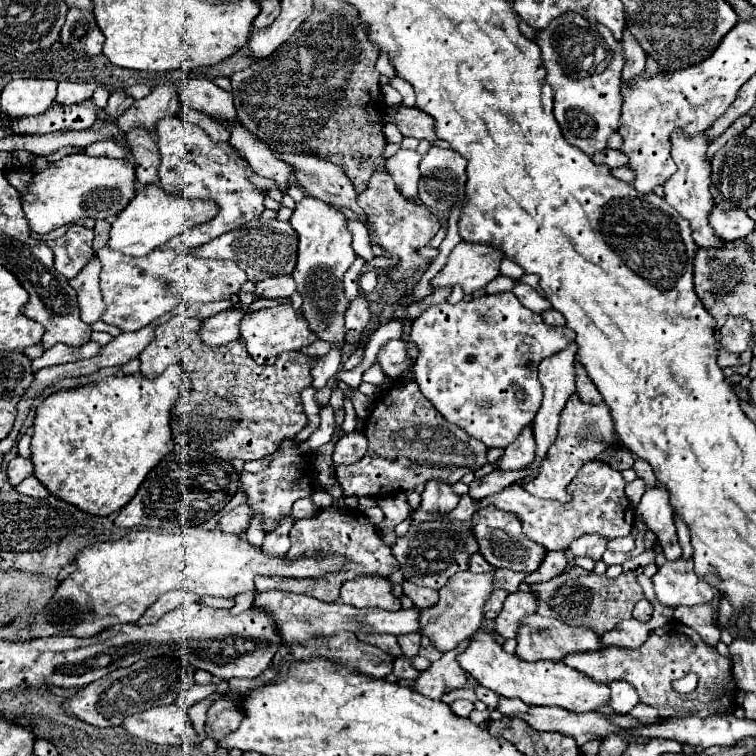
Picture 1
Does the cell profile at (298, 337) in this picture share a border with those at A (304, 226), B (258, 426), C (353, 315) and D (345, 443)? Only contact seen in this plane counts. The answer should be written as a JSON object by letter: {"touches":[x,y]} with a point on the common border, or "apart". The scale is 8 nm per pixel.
{"A":{"touches":[308,326]},"B":{"touches":[264,364]},"C":"apart","D":"apart"}

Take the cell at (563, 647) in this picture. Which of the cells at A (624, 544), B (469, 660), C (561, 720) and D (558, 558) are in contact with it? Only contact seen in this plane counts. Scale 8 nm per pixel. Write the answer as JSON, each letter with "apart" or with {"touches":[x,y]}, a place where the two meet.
{"A":"apart","B":{"touches":[535,660]},"C":"apart","D":"apart"}

